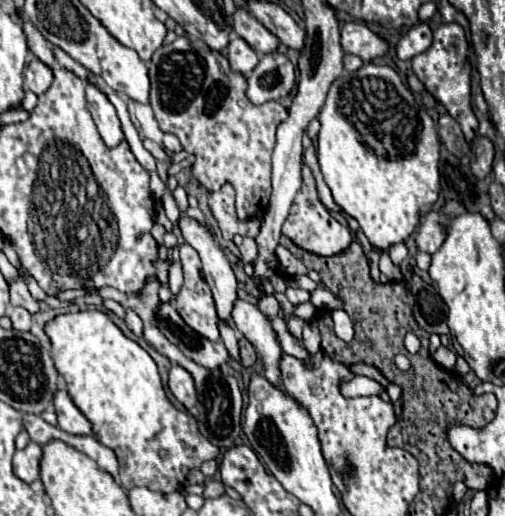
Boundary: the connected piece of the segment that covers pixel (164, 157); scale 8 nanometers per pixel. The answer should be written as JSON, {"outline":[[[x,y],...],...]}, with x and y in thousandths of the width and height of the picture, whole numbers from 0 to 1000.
{"outline":[[[287,267],[283,271],[283,281],[309,310],[339,314],[337,300],[333,300],[333,297],[329,297],[329,293],[325,293],[315,279],[293,267]]]}

